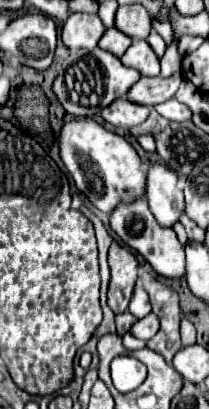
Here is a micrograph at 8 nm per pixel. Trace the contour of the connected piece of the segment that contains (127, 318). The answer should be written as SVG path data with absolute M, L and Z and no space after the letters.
M125 311L123 315L117 315L117 317L115 317L115 323L117 323L117 333L119 333L119 335L125 335L125 333L131 329L131 325L133 325L135 321L137 321L137 319L135 319L129 311Z

